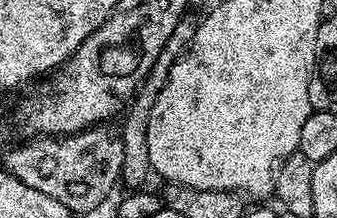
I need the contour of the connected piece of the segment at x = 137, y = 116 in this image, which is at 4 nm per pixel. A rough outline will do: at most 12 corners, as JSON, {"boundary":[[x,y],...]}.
{"boundary":[[196,23],[173,28],[161,56],[126,109],[121,182],[146,187],[149,116]]}

